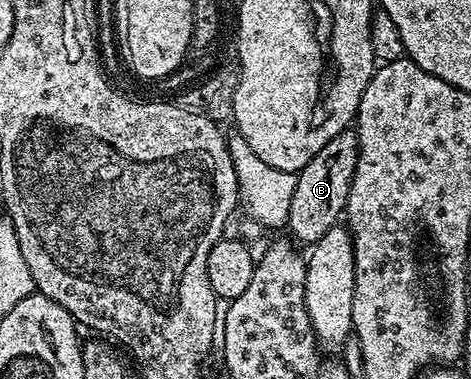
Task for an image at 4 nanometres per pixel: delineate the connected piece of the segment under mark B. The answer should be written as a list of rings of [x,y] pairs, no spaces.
[[[355,129],[343,130],[322,148],[322,152],[318,152],[318,156],[314,156],[314,160],[310,160],[310,164],[306,164],[296,174],[286,230],[293,234],[291,237],[297,243],[317,242],[322,236],[326,236],[329,228],[341,221],[348,204],[350,184],[356,171],[356,151],[359,148]]]

